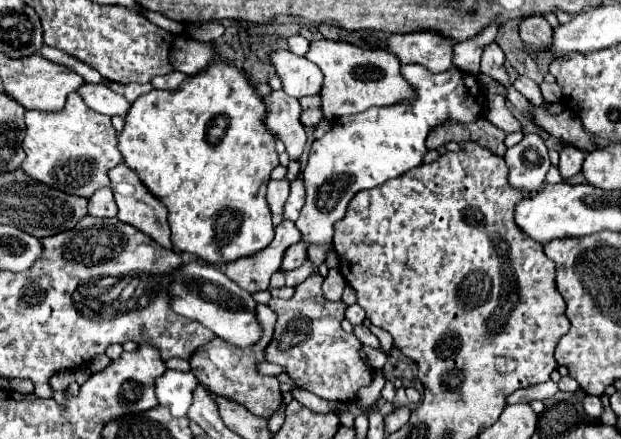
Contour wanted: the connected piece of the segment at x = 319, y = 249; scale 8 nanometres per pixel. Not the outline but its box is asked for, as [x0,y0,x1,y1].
[309,246,331,272]

